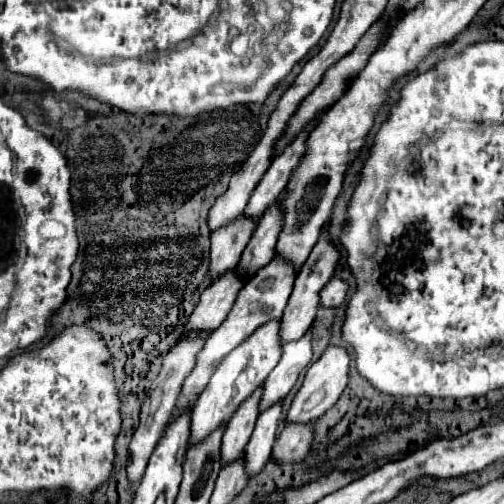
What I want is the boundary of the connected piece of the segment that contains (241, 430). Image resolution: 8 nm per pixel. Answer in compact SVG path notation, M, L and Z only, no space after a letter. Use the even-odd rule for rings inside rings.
M262 387L256 389L240 407L238 413L228 423L228 429L222 437L222 463L232 461L234 457L240 457L246 443L250 441L250 435L254 431L256 419L258 419L258 403L262 399Z

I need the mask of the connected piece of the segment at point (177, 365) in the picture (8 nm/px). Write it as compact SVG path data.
M190 331L180 343L176 343L168 355L164 357L164 363L162 363L162 371L160 375L154 379L150 391L148 391L148 397L142 405L142 413L140 413L140 425L136 427L134 431L134 437L132 437L132 443L130 443L130 463L128 463L128 477L132 483L138 483L142 479L142 473L148 465L148 459L158 443L158 439L162 437L170 417L172 417L172 411L174 411L174 405L176 405L176 399L178 399L178 393L182 391L182 381L192 373L194 365L196 365L196 357L198 353L202 351L202 345L206 343L206 337L210 335L210 331Z

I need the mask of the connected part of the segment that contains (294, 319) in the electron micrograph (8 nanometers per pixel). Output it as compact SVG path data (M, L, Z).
M330 221L324 225L318 243L314 245L310 257L306 259L306 263L304 263L304 265L300 267L300 271L298 271L298 277L296 277L296 283L294 283L294 293L290 295L290 301L288 301L288 305L286 305L286 309L284 309L284 315L282 315L280 335L282 335L282 341L284 341L284 343L296 341L296 339L300 339L300 337L308 331L308 327L310 327L310 323L314 321L316 311L318 311L318 307L320 307L320 289L324 289L324 285L334 277L334 271L336 271L338 261L340 261L340 257L342 257L342 251L340 251L338 245L332 241L328 227L330 227Z

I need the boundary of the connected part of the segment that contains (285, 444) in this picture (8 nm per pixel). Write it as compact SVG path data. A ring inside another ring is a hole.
M314 421L310 423L288 423L274 445L274 457L282 463L298 461L312 449Z

